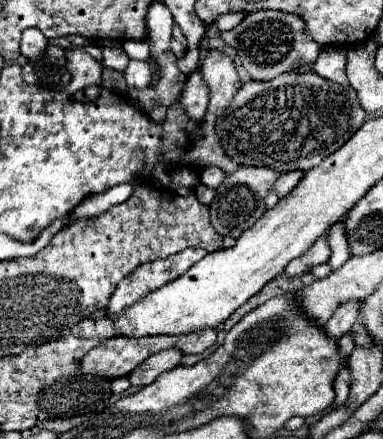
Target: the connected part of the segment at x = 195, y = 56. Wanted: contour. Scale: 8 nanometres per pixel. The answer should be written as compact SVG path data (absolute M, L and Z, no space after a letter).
M190 49L182 59L178 59L178 67L180 67L180 71L182 73L186 73L186 75L190 75L196 70L198 67L200 49Z

